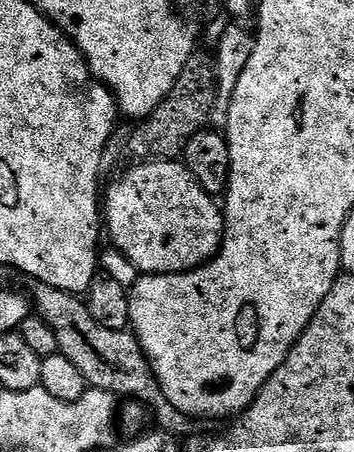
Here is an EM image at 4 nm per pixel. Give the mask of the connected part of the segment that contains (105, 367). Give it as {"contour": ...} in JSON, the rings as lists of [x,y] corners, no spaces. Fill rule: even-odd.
{"contour":[[[35,282],[33,288],[34,313],[41,320],[45,320],[45,324],[49,324],[59,345],[58,353],[65,355],[81,371],[88,387],[103,389],[116,396],[131,394],[127,396],[134,396],[147,404],[160,401],[159,381],[155,379],[151,363],[143,354],[134,333],[101,328],[101,324],[97,324],[93,316],[89,316],[86,301],[72,291],[53,288],[44,282]]]}

